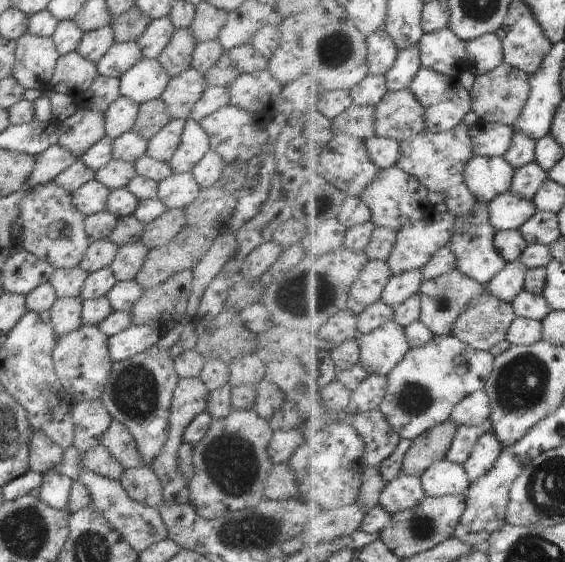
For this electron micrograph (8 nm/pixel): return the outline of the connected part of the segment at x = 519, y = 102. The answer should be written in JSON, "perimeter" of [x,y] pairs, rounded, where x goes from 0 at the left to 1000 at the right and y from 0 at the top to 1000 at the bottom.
{"perimeter":[[[890,110],[880,123],[857,130],[842,139],[834,164],[837,196],[848,212],[865,219],[894,219],[894,222],[912,222],[922,212],[922,201],[940,173],[938,133],[922,126],[917,119],[908,119],[903,112]]]}

